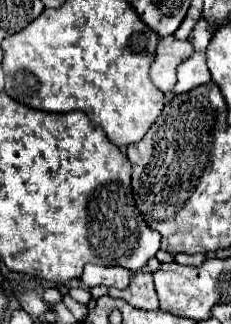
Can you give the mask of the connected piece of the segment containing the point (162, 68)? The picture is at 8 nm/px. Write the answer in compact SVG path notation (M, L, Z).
M167 36L159 40L157 46L157 56L151 66L151 80L153 84L169 94L175 86L175 70L181 62L185 62L193 54L193 44L191 40L177 40L175 36Z

